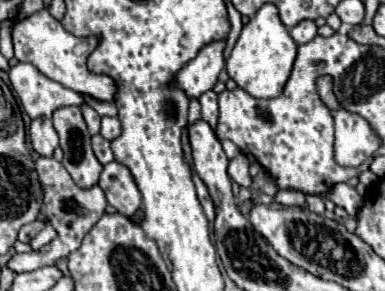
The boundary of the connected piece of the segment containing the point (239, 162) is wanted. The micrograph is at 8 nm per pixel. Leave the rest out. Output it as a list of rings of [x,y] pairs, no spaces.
[[[238,154],[234,160],[230,160],[230,166],[228,166],[228,174],[230,174],[230,178],[234,180],[234,182],[238,182],[240,186],[250,186],[250,182],[252,182],[252,178],[250,178],[250,174],[248,174],[248,166],[250,166],[250,162],[248,162],[248,158],[244,156],[244,154]]]

